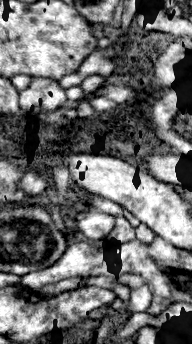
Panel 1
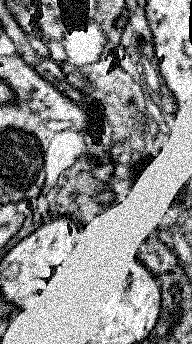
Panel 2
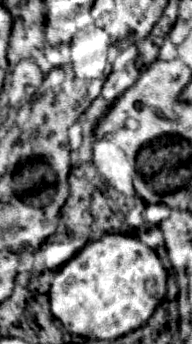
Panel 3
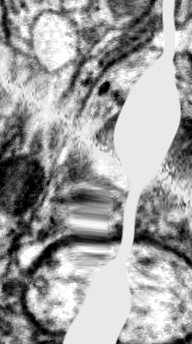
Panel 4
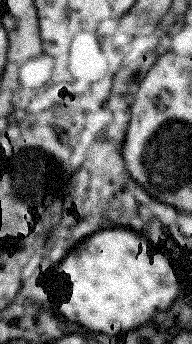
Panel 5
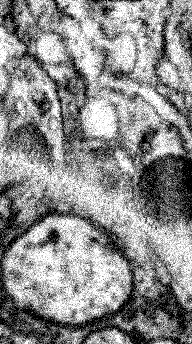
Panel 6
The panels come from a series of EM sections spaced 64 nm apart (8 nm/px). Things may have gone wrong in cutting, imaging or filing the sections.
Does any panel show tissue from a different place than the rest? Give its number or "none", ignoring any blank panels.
1

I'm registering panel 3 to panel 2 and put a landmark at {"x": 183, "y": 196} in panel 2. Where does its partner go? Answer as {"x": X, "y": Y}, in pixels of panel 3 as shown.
{"x": 26, "y": 193}

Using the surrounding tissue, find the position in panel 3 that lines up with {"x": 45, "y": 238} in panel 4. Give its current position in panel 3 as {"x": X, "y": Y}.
{"x": 77, "y": 236}

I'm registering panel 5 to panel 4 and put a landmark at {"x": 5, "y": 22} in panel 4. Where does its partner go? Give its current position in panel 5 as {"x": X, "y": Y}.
{"x": 45, "y": 36}

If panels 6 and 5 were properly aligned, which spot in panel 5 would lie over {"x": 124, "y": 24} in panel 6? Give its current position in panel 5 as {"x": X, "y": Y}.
{"x": 83, "y": 27}

